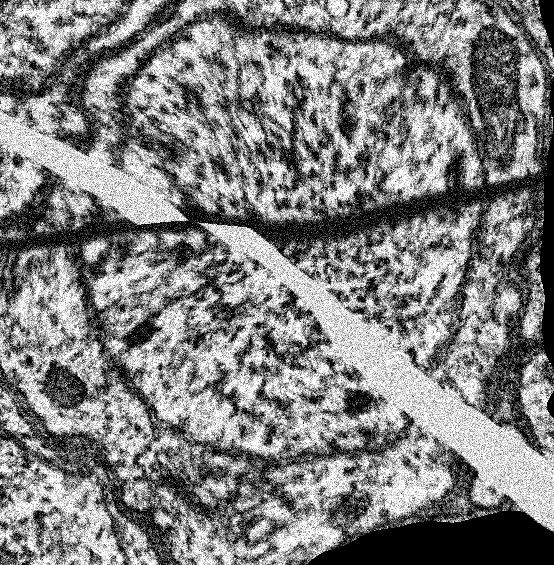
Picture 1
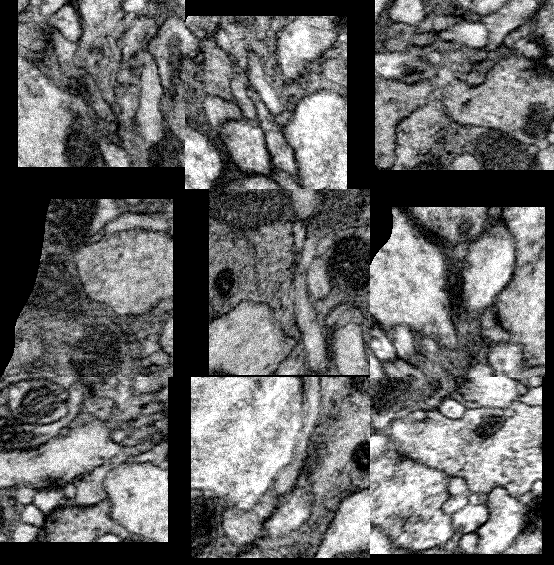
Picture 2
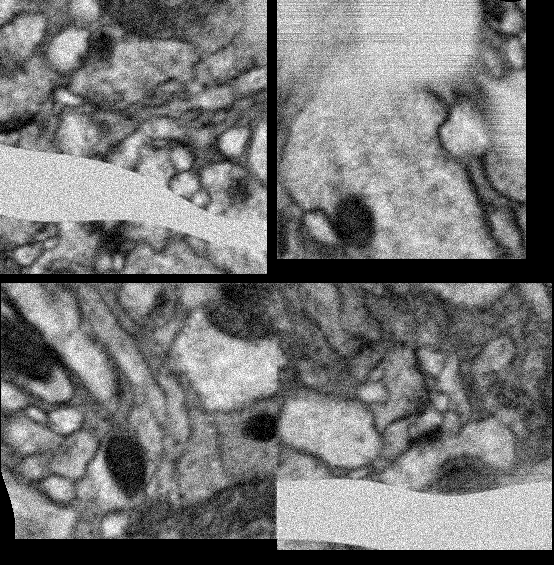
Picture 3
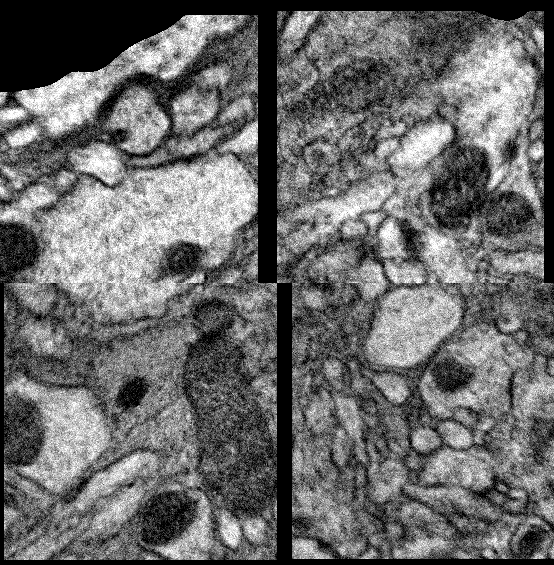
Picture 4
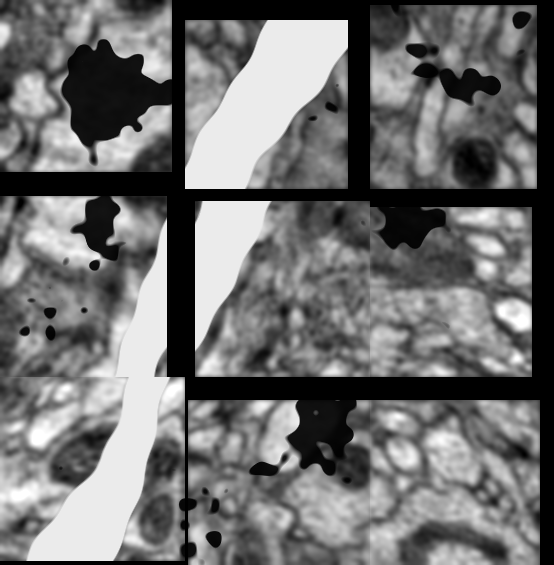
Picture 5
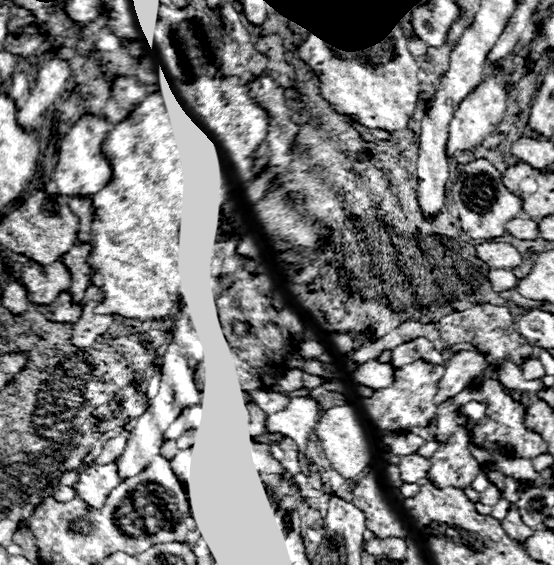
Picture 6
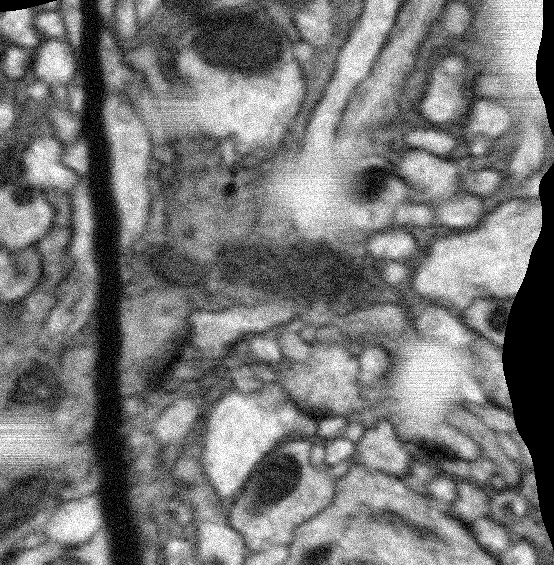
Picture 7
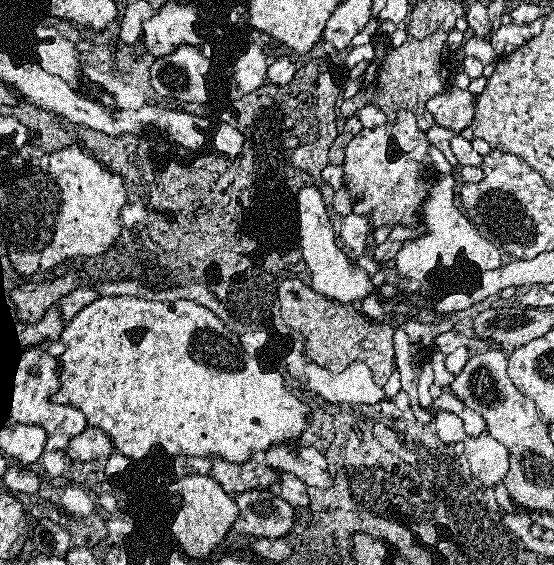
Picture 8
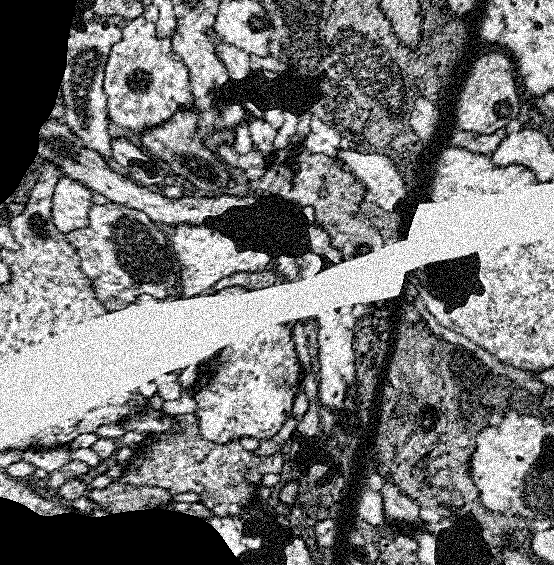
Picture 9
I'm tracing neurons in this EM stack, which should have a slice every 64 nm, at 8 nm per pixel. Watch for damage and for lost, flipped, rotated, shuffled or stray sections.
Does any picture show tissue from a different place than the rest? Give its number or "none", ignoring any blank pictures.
1

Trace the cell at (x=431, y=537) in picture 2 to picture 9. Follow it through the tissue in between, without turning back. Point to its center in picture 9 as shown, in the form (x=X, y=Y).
(x=122, y=255)

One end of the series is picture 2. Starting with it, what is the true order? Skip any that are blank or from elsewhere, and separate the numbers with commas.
2, 3, 4, 5, 6, 7, 8, 9

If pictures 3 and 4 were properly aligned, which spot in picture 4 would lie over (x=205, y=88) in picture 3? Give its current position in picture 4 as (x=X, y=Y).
(x=340, y=424)

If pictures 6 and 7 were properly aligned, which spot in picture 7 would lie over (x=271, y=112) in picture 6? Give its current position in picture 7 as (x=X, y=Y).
(x=154, y=136)

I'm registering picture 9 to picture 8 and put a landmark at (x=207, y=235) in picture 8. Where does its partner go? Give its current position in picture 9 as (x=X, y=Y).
(x=405, y=384)

